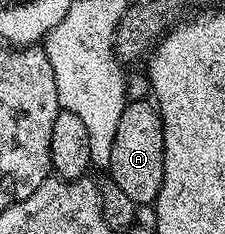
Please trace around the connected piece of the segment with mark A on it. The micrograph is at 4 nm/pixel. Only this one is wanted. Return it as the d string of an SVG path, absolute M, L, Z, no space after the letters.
M145 100L126 103L119 118L107 170L110 170L109 178L134 204L156 203L165 177L165 129L160 111L152 103Z

